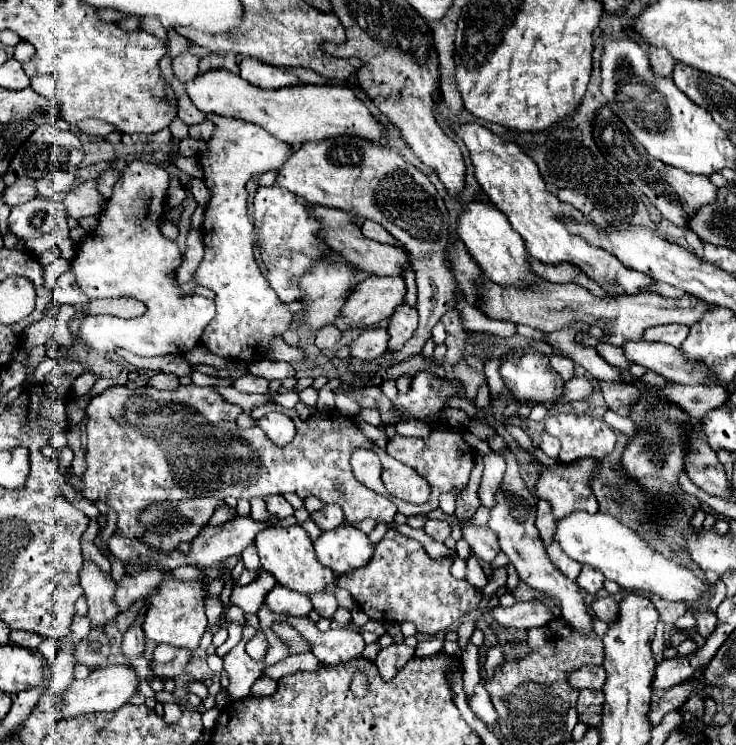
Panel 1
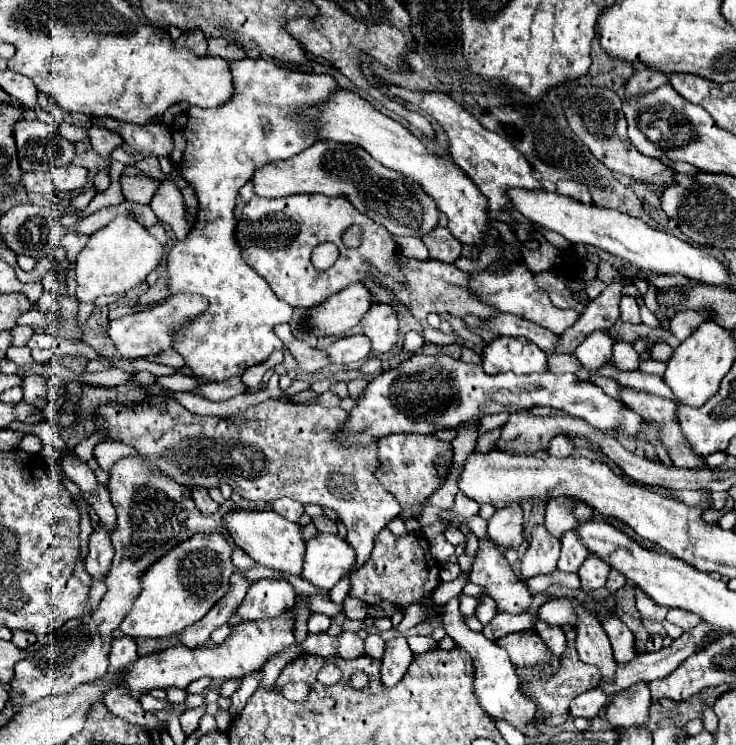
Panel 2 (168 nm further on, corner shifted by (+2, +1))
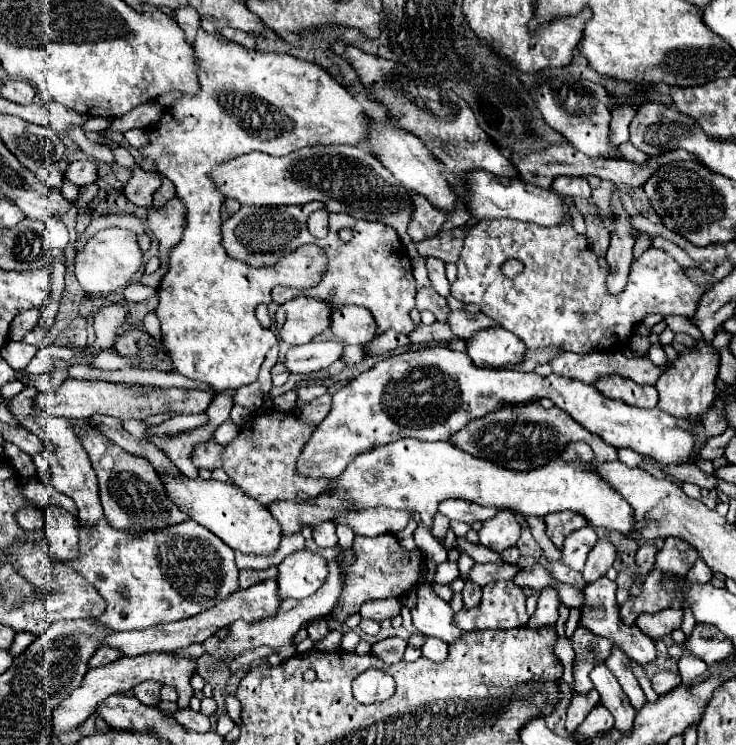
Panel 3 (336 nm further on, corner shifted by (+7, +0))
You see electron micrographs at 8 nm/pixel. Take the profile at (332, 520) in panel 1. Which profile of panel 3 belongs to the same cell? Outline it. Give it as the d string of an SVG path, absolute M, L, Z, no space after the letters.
M318 523L318 527L314 527L314 531L312 531L312 537L318 547L332 547L338 543L336 525L334 523Z

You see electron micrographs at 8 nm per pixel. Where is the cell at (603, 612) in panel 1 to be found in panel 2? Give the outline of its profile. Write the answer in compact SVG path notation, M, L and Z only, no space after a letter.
M611 616L611 618L603 618L601 622L603 630L607 632L611 644L613 644L613 654L615 654L615 660L625 664L625 662L631 662L635 656L637 656L637 650L635 650L635 636L633 632L621 622L619 616Z

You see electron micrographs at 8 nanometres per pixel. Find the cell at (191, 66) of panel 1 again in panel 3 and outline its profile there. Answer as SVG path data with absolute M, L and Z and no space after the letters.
M182 7L182 9L176 9L176 21L178 21L178 25L184 29L184 33L186 33L186 39L190 41L190 43L194 43L194 39L196 39L196 31L198 31L198 23L200 23L200 17L198 17L198 13L192 9L192 7Z

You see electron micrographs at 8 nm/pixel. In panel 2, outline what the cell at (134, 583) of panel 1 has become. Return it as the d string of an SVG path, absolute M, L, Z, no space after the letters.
M139 456L117 460L109 470L107 486L111 492L111 504L117 512L117 526L111 532L115 556L105 580L109 590L93 616L65 622L59 630L43 636L27 648L27 656L15 664L15 678L9 682L7 706L13 708L13 714L45 696L71 692L75 686L107 674L107 650L111 648L113 630L123 620L123 614L131 610L131 602L135 602L135 594L139 592L139 574L143 574L155 558L167 554L171 546L185 542L199 530L217 530L221 524L219 514L201 514L195 502L191 502L185 486L173 482L167 474L143 462Z

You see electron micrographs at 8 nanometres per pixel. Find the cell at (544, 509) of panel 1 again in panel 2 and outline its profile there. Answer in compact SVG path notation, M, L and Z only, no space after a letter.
M543 524L535 526L529 548L521 560L521 578L527 580L535 574L547 574L555 570L559 548L561 542L555 536L551 536Z

